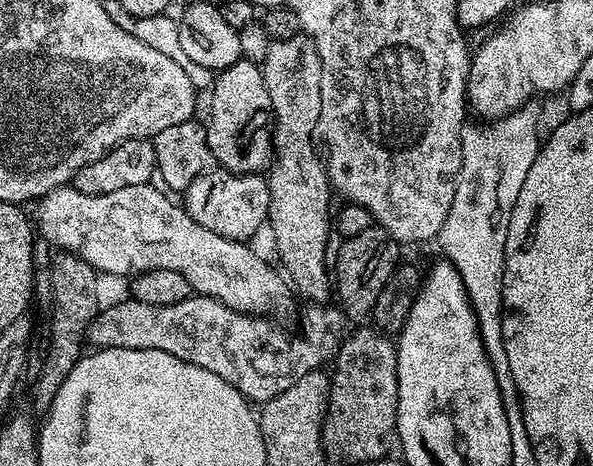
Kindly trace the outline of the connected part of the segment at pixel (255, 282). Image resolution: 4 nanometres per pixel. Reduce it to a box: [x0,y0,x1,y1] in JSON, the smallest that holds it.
[33,182,289,316]

